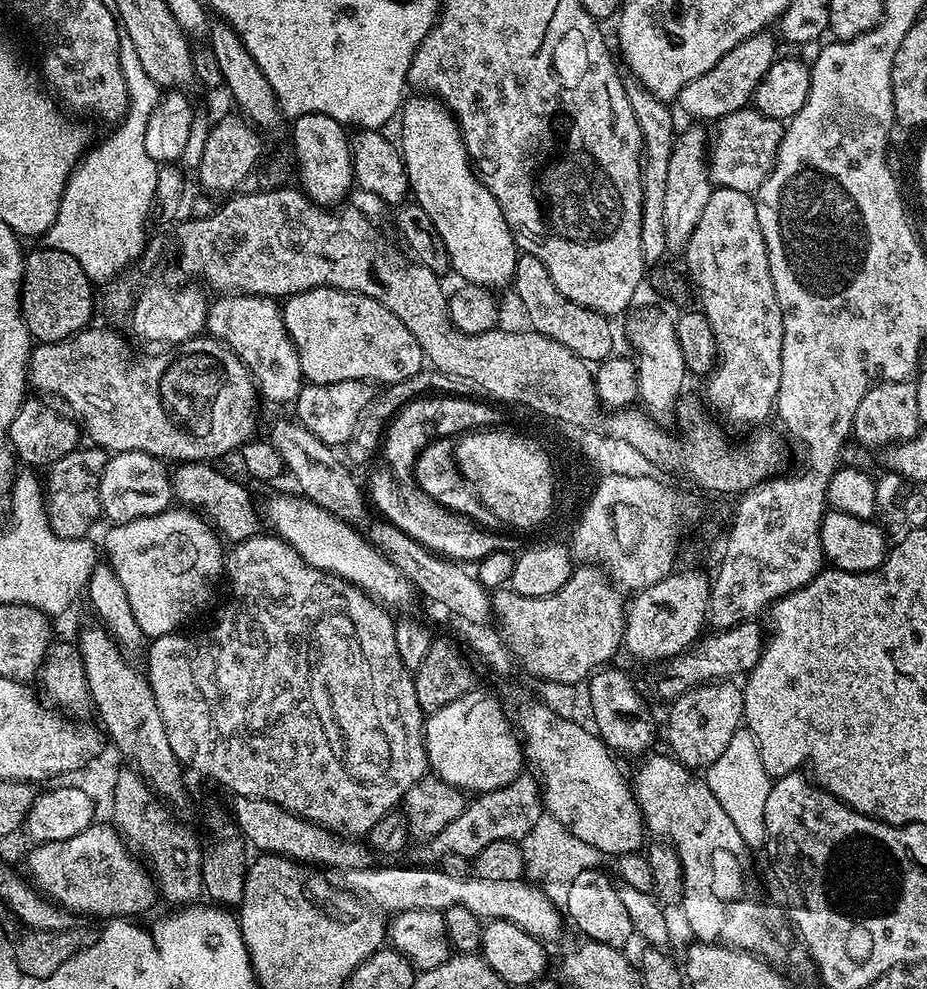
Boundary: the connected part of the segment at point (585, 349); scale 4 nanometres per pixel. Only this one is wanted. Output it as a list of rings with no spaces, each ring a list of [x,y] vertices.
[[[527,254],[516,257],[516,269],[512,275],[511,287],[516,288],[516,296],[528,315],[531,331],[540,332],[554,342],[562,342],[578,358],[586,362],[599,362],[613,355],[612,328],[609,317],[589,308],[578,306],[567,300],[554,286],[546,266],[538,258]]]

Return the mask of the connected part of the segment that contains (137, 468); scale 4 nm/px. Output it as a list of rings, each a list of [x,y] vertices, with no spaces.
[[[118,452],[109,455],[100,479],[100,511],[105,517],[109,516],[109,521],[125,524],[143,516],[153,516],[159,512],[165,512],[173,500],[170,468],[160,457],[151,456],[145,452]]]

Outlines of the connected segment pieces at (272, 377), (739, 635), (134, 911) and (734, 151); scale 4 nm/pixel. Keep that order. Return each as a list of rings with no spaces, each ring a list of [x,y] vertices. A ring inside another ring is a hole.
[[[224,294],[213,299],[208,306],[207,335],[220,340],[233,352],[246,367],[256,384],[257,393],[276,404],[291,405],[305,383],[298,362],[298,350],[284,325],[284,313],[281,305],[271,296],[245,296],[243,294]]]
[[[749,618],[736,624],[732,628],[721,628],[713,631],[713,636],[705,635],[696,640],[694,646],[685,649],[680,655],[673,656],[663,665],[660,677],[656,680],[656,692],[659,699],[671,702],[677,696],[696,688],[709,681],[727,681],[741,674],[751,672],[752,667],[758,662],[758,658],[764,649],[766,632],[763,627],[756,625],[755,619]]]
[[[94,822],[82,834],[62,842],[37,843],[28,856],[27,879],[37,892],[69,912],[88,918],[140,918],[158,900],[154,877],[133,855],[120,832],[111,823],[100,823]]]
[[[755,107],[739,108],[717,121],[709,147],[709,179],[717,187],[739,190],[753,195],[761,188],[776,161],[778,146],[784,136],[783,123],[766,118]]]

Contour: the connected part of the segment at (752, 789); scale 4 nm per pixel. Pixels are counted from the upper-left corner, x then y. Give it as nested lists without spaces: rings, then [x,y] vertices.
[[[739,730],[730,738],[726,750],[722,751],[718,759],[706,768],[706,779],[710,790],[714,790],[714,798],[726,810],[730,822],[734,822],[738,834],[742,834],[745,844],[749,849],[765,843],[764,838],[764,807],[766,794],[770,794],[773,777],[766,774],[762,766],[762,758],[758,754],[758,746],[751,732]]]

